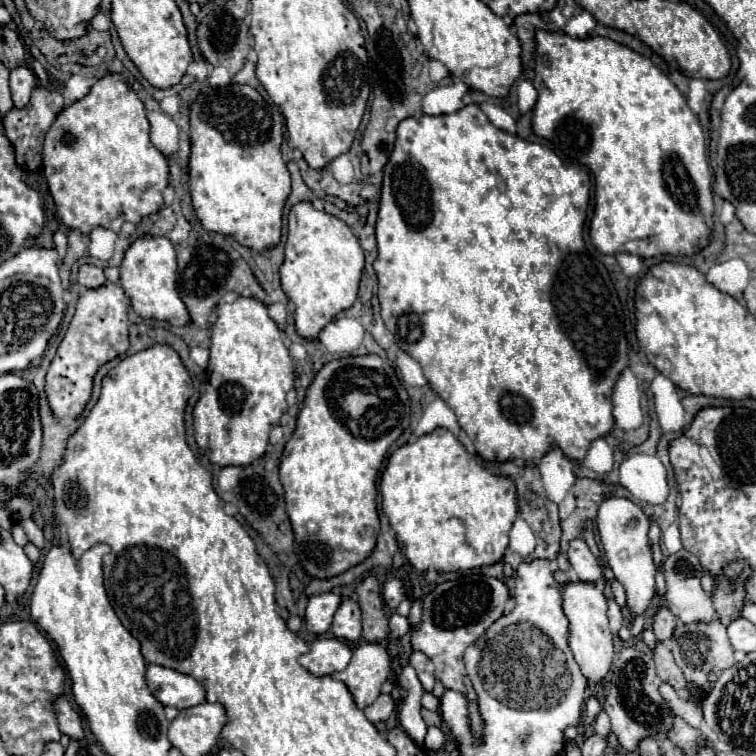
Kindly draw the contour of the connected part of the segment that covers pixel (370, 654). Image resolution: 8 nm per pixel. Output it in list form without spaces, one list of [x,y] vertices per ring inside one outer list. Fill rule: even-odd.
[[[363,642],[355,648],[351,664],[343,672],[335,672],[335,680],[343,682],[355,698],[357,708],[365,710],[381,694],[381,686],[393,676],[391,656],[385,644]]]

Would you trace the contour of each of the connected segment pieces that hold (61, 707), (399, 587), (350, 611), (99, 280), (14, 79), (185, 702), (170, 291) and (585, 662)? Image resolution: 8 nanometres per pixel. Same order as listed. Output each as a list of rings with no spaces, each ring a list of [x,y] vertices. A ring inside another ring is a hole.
[[[57,696],[53,700],[53,710],[57,716],[59,730],[63,734],[67,734],[69,738],[83,738],[83,726],[79,720],[79,714],[71,708],[71,704],[63,696]]]
[[[399,578],[389,580],[389,582],[385,584],[385,588],[383,588],[383,600],[385,600],[385,604],[389,606],[391,612],[397,610],[399,602],[405,598],[405,594],[407,594],[407,590],[403,588],[403,582],[401,582]]]
[[[351,598],[341,600],[331,630],[337,638],[345,638],[347,642],[357,642],[361,638],[361,610],[355,600]]]
[[[83,264],[79,268],[77,274],[77,282],[85,288],[99,288],[105,284],[105,276],[103,276],[103,268],[93,266],[93,264]]]
[[[17,66],[17,68],[11,70],[11,94],[13,94],[15,106],[27,104],[31,90],[35,86],[37,86],[37,78],[27,66]]]
[[[147,664],[145,680],[153,696],[165,706],[175,706],[181,710],[205,702],[203,686],[195,678],[181,674],[173,668]]]
[[[139,236],[127,248],[119,270],[121,270],[119,284],[123,286],[125,294],[131,300],[133,310],[139,316],[165,320],[173,326],[185,326],[189,322],[187,308],[181,302],[175,288],[175,272],[177,272],[175,250],[173,250],[173,244],[165,236]]]
[[[567,582],[561,586],[561,598],[563,598],[563,612],[569,618],[569,648],[577,660],[577,664],[583,668],[583,674],[589,678],[591,684],[599,684],[613,662],[613,634],[609,630],[607,622],[607,598],[603,596],[603,590],[597,588],[595,582]]]

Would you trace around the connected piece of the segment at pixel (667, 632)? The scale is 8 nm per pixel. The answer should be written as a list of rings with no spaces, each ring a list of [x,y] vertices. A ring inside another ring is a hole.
[[[659,606],[657,612],[653,614],[653,632],[657,636],[657,640],[667,640],[671,638],[671,632],[675,628],[675,616],[671,614],[671,610],[667,606]]]

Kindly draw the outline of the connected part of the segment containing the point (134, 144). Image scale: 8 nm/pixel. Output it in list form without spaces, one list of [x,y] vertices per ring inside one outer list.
[[[107,74],[99,78],[87,96],[59,112],[45,136],[43,168],[47,172],[45,178],[49,192],[55,200],[55,206],[59,208],[59,218],[67,228],[77,228],[83,234],[95,226],[119,232],[123,222],[137,224],[143,216],[157,212],[163,206],[163,188],[169,182],[167,160],[149,140],[145,108],[121,74]]]

